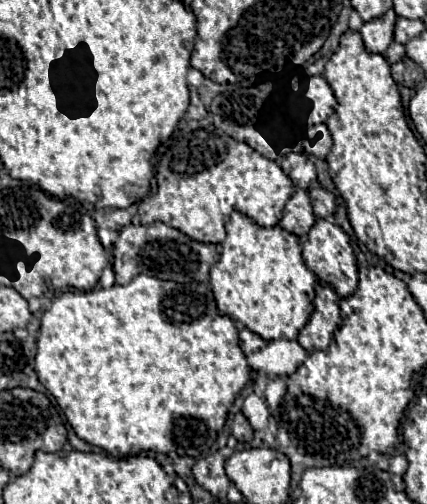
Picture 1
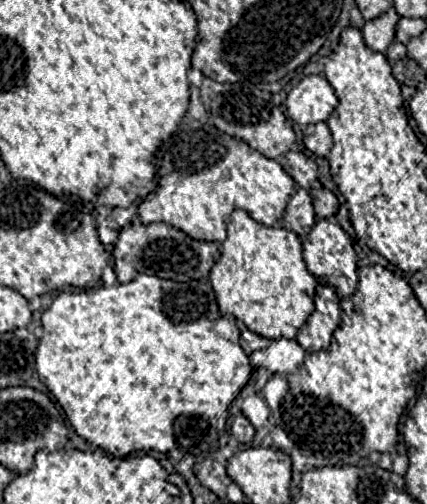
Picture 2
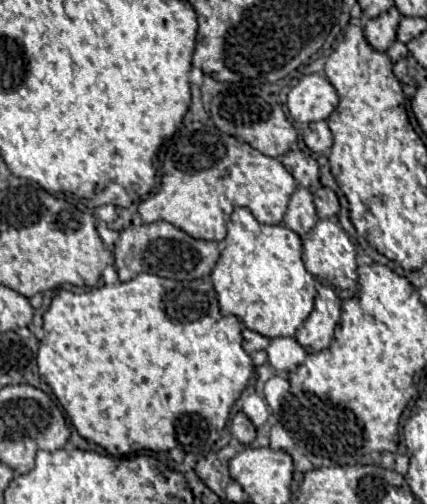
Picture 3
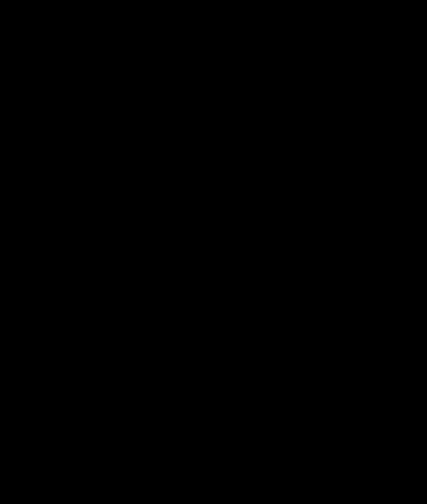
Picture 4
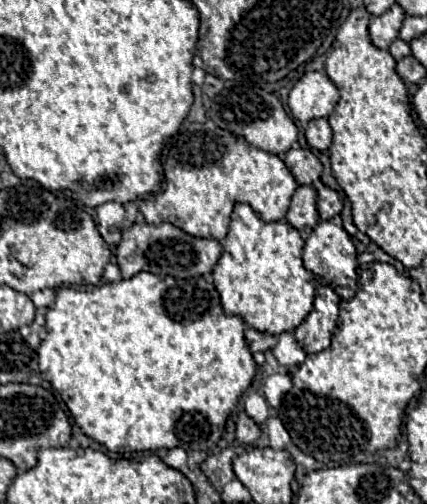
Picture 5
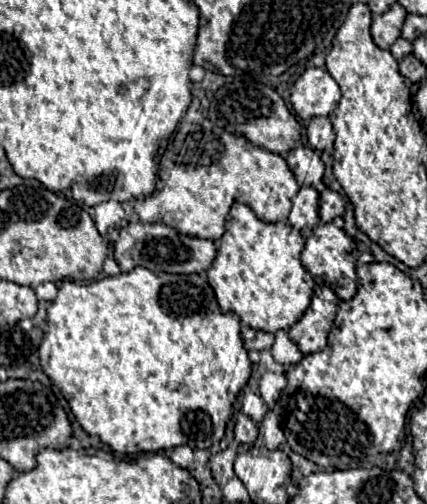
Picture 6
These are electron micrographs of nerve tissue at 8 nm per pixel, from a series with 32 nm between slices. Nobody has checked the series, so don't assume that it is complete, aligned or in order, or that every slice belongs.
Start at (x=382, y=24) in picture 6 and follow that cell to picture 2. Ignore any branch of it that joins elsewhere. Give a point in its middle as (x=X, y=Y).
(x=378, y=33)

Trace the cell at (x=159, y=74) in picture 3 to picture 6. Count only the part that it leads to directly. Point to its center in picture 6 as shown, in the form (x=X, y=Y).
(x=81, y=78)

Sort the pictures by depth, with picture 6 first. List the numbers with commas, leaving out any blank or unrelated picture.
6, 5, 3, 2, 1

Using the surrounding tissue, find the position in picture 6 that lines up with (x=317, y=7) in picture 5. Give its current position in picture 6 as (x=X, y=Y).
(x=318, y=3)

